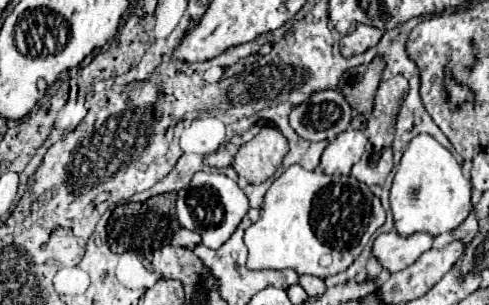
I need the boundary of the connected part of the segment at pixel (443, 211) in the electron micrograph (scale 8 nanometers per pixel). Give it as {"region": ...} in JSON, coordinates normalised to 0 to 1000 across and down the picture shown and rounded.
{"region":[[[849,446],[824,498],[800,610],[800,689],[820,774],[877,761],[885,774],[922,761],[963,695],[963,603],[943,538],[885,446]]]}

